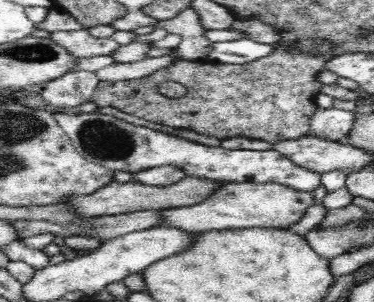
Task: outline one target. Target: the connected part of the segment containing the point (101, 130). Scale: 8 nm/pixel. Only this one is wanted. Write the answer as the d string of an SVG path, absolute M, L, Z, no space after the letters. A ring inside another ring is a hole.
M99 112L76 116L58 113L56 120L80 156L107 167L113 172L127 171L133 174L161 165L172 165L182 168L186 176L202 177L224 183L266 182L282 184L305 192L313 192L321 184L321 174L294 164L292 160L277 153L273 148L268 151L253 151L204 146L168 133L136 126Z

